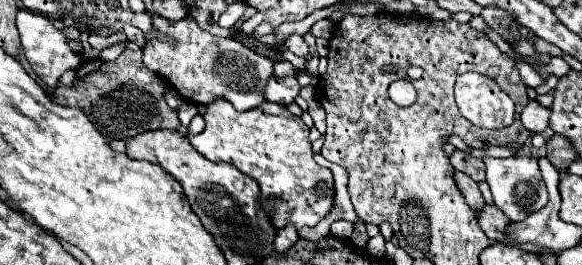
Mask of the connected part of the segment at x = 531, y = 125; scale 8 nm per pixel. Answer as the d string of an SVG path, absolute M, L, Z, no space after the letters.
M530 100L528 106L522 110L520 114L524 128L528 128L530 132L544 132L548 128L548 120L550 120L550 108L542 106L536 100Z

